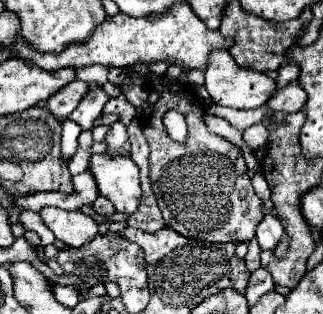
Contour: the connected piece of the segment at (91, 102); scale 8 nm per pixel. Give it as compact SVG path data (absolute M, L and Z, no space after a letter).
M88 84L90 92L82 98L78 108L68 116L68 120L76 122L82 130L90 130L92 122L102 114L104 104L108 102L108 94L98 86L98 84Z

